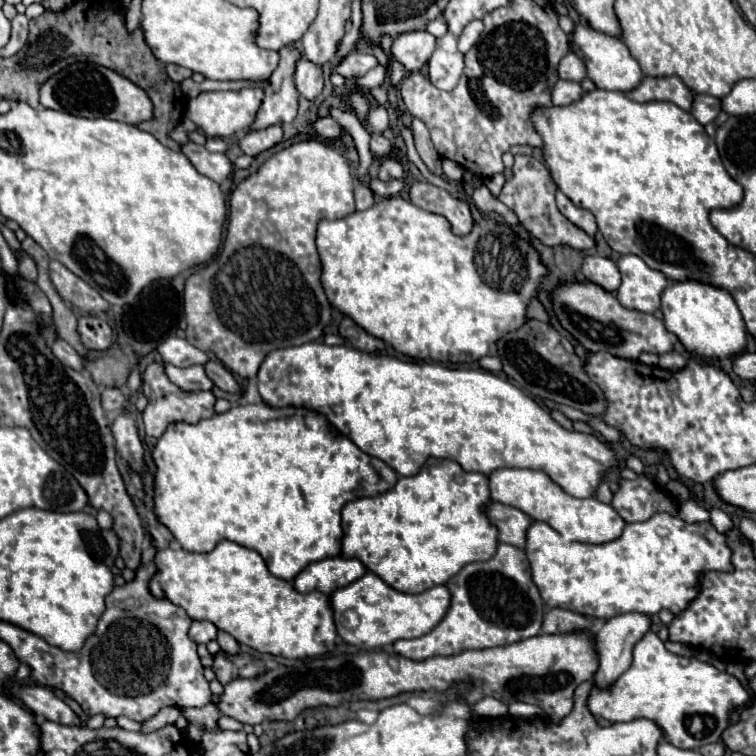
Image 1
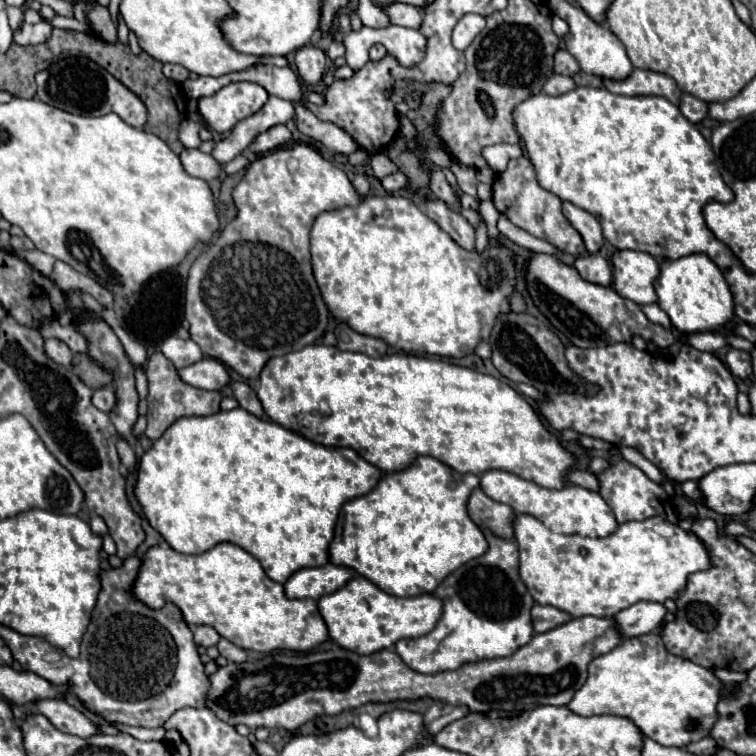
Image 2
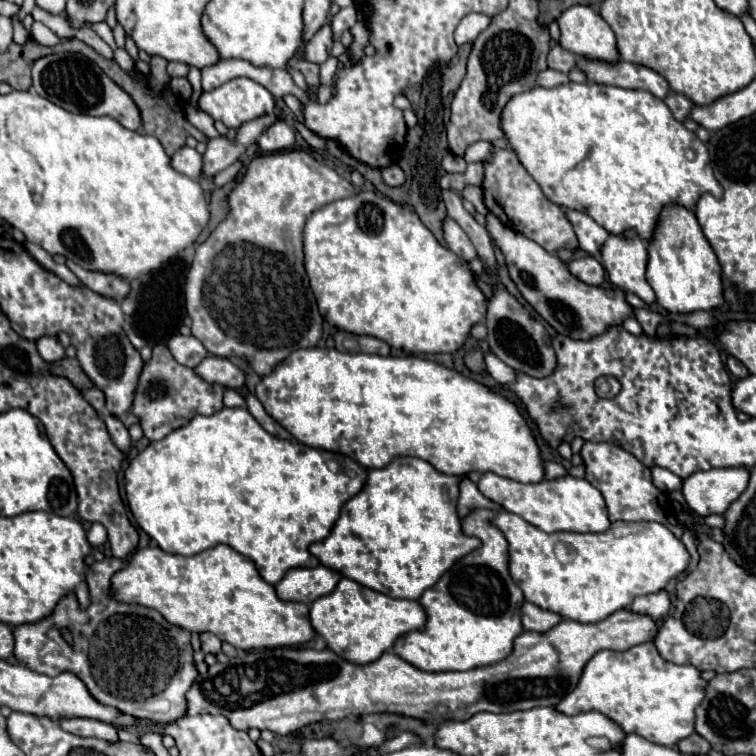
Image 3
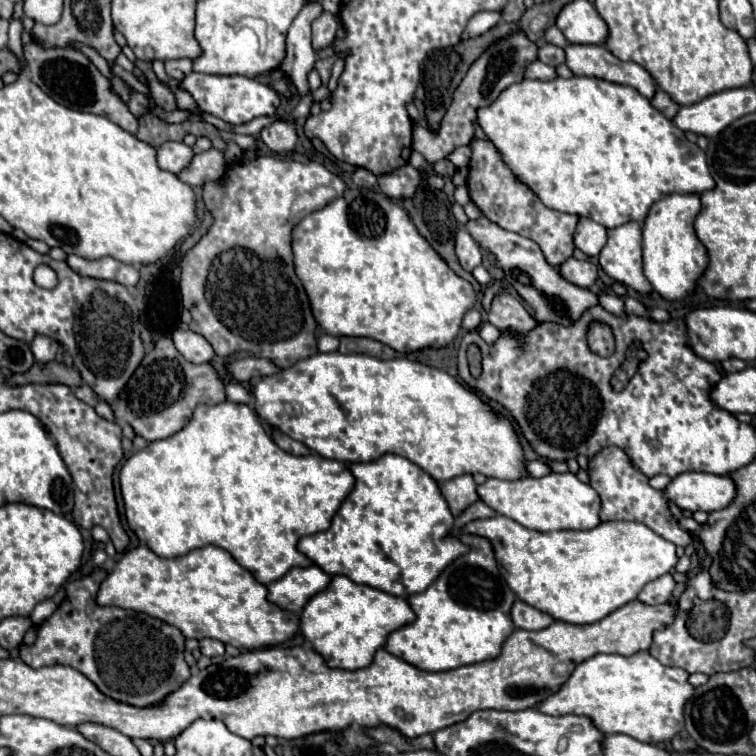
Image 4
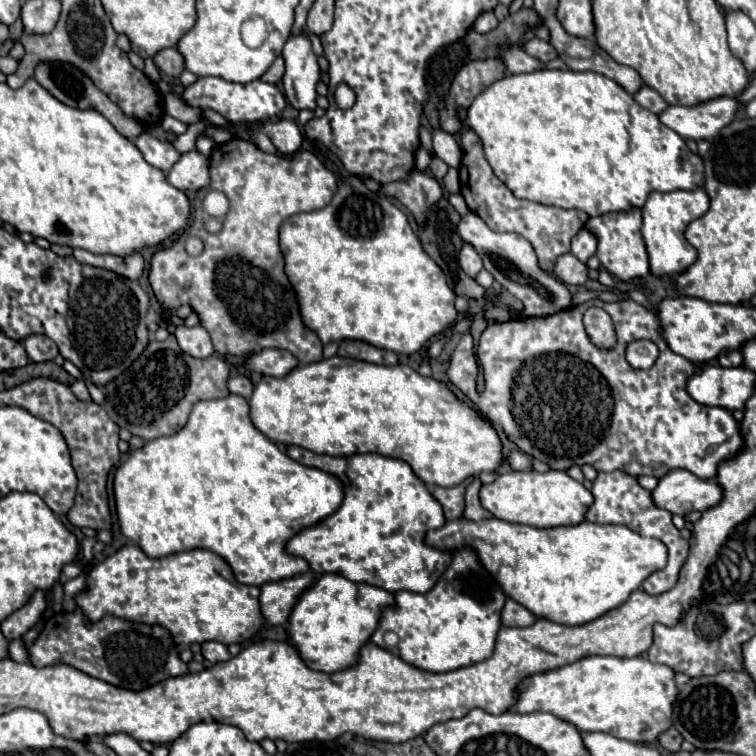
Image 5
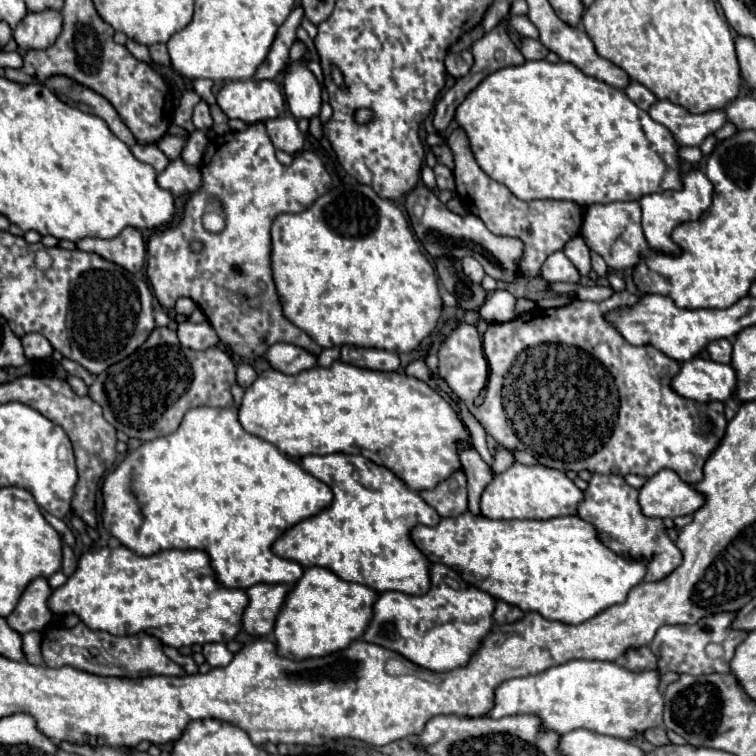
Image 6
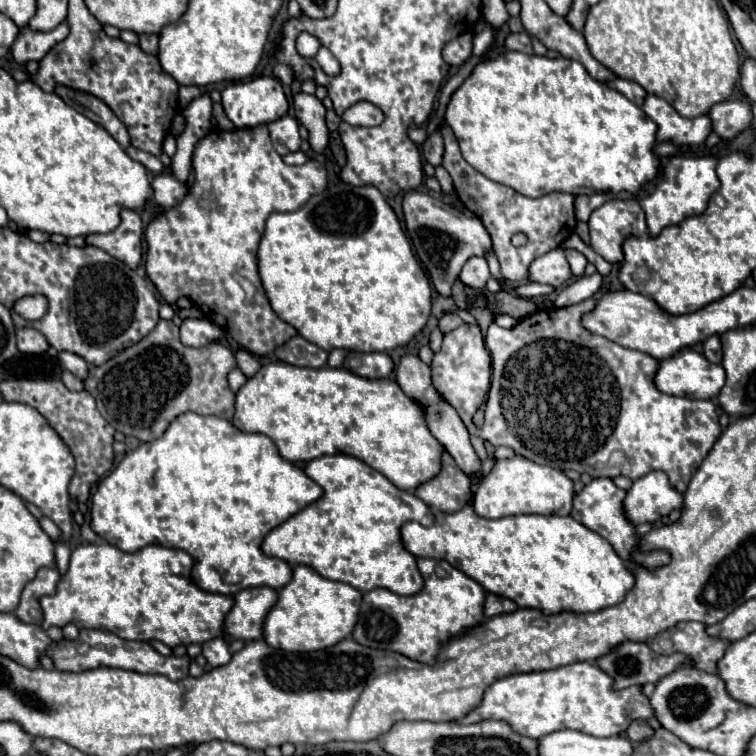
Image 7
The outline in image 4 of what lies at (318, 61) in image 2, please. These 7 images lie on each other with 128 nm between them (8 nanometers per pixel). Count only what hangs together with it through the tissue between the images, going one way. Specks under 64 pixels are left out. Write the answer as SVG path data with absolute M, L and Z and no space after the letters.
M324 12L318 20L314 20L314 24L312 24L312 48L314 48L314 52L328 48L332 44L332 40L336 38L336 30L338 30L338 22L336 22L334 14Z

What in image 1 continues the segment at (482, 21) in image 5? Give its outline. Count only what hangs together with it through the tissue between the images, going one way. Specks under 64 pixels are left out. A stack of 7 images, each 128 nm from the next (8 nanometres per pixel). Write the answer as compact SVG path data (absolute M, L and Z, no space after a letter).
M472 20L472 22L464 28L464 32L462 32L460 40L458 40L458 50L460 50L460 52L468 52L468 50L476 44L476 40L480 38L482 30L484 30L484 24L482 24L480 20Z

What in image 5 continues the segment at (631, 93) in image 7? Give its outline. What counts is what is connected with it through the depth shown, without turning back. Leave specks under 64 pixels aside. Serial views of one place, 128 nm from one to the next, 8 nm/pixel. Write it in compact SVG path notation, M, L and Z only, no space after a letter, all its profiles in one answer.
M642 86L642 90L634 96L636 98L636 102L640 104L640 106L644 106L646 110L650 110L650 112L654 112L654 114L660 114L660 112L664 112L666 110L666 102L664 102L664 98L654 90L654 88L650 88L650 86Z

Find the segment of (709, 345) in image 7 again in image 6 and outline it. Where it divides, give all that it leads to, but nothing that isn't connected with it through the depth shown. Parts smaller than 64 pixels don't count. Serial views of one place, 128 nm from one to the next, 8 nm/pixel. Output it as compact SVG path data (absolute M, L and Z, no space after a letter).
M716 340L708 346L708 354L714 362L730 364L730 360L732 360L732 342L730 340Z

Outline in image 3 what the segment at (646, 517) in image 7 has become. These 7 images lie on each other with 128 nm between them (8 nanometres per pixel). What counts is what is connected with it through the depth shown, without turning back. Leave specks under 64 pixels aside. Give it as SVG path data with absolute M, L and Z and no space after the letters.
M712 468L696 472L684 480L682 494L688 506L700 514L724 514L732 502L740 498L750 480L750 470L738 468Z

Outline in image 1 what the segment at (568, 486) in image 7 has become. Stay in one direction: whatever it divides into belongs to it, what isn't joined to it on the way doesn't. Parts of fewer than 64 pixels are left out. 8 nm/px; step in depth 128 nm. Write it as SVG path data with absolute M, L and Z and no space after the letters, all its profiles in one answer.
M514 468L494 470L490 474L490 492L492 500L514 506L524 514L532 516L532 520L542 520L550 524L568 542L584 542L584 544L612 542L620 538L626 526L622 516L610 504L604 504L598 498L574 498L566 494L544 472L538 470L514 470Z

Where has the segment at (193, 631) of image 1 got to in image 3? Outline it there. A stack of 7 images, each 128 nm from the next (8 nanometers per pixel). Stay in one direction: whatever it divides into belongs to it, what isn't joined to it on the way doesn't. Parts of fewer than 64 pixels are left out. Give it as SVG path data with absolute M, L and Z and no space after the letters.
M202 632L200 634L200 642L202 642L202 652L204 654L208 654L208 652L212 652L212 654L218 654L220 652L220 638L218 636L214 636L214 634L210 634L210 632Z

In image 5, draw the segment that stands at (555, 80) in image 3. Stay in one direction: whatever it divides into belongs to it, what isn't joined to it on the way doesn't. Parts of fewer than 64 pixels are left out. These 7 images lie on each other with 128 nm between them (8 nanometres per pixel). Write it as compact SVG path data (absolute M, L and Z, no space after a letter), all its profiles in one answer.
M508 48L504 54L500 54L500 58L504 60L510 74L524 74L524 72L534 72L544 68L540 60L528 56L522 48Z

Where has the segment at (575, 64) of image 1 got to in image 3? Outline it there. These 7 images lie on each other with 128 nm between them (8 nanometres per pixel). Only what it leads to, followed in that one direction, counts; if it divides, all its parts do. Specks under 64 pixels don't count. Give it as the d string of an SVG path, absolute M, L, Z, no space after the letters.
M556 44L556 46L552 46L552 50L548 54L548 66L558 72L570 72L576 66L576 56L572 52L564 50L560 44Z

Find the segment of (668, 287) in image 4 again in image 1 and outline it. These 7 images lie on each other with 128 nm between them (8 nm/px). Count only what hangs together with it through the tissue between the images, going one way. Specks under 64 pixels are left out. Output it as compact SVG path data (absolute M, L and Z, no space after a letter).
M688 280L684 284L672 282L670 288L666 288L662 294L662 312L668 332L676 334L684 350L694 356L722 360L746 352L746 326L742 314L734 298L722 288L694 280Z

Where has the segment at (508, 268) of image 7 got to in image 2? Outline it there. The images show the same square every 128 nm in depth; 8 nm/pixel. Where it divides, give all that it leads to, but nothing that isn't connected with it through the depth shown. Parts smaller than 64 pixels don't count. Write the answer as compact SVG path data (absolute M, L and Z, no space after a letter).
M526 156L510 160L508 168L496 176L496 180L494 180L494 204L502 214L506 214L510 218L510 222L524 228L528 234L550 242L558 250L574 254L574 256L580 256L586 252L586 246L584 246L580 232L562 214L562 200L538 184L536 170Z

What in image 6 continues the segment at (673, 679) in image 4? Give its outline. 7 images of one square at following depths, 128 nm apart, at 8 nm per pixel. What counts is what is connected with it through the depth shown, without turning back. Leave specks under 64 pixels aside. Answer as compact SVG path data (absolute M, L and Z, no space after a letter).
M570 660L552 666L540 674L526 678L512 678L498 686L496 706L488 712L492 718L514 714L536 714L542 718L544 728L568 734L586 728L598 734L630 740L650 728L662 726L664 694L660 690L660 672L628 672L618 662L600 660Z

